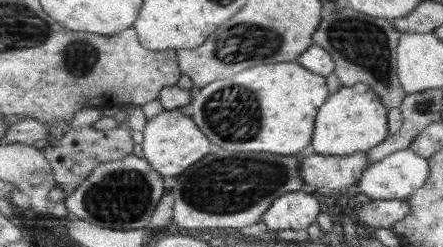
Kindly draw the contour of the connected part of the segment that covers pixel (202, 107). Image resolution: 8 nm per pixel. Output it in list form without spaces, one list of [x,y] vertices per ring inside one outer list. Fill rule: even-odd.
[[[297,61],[290,63],[274,63],[274,65],[258,65],[238,73],[232,79],[220,79],[207,87],[195,91],[190,104],[192,117],[201,130],[222,147],[232,147],[230,151],[266,151],[278,155],[297,155],[310,151],[315,132],[315,121],[320,108],[329,100],[330,91],[326,85],[326,77],[306,69]]]

